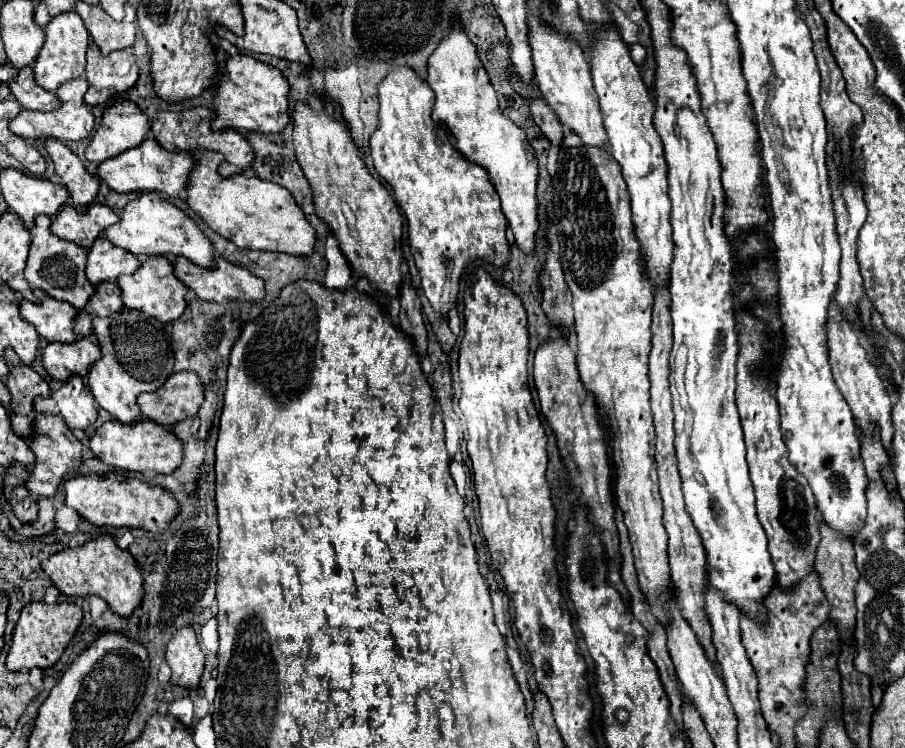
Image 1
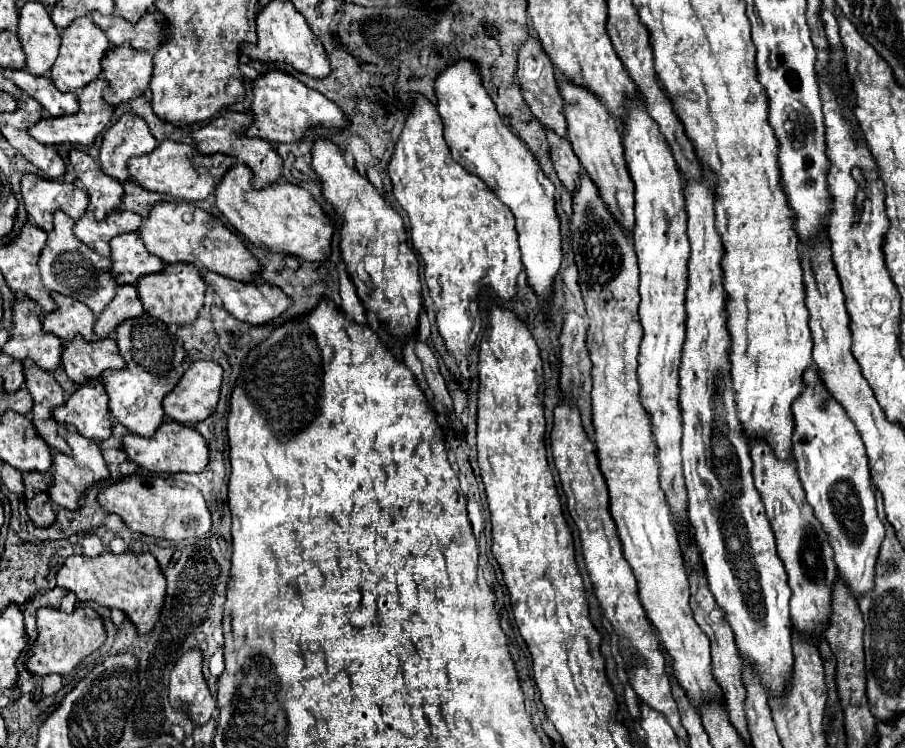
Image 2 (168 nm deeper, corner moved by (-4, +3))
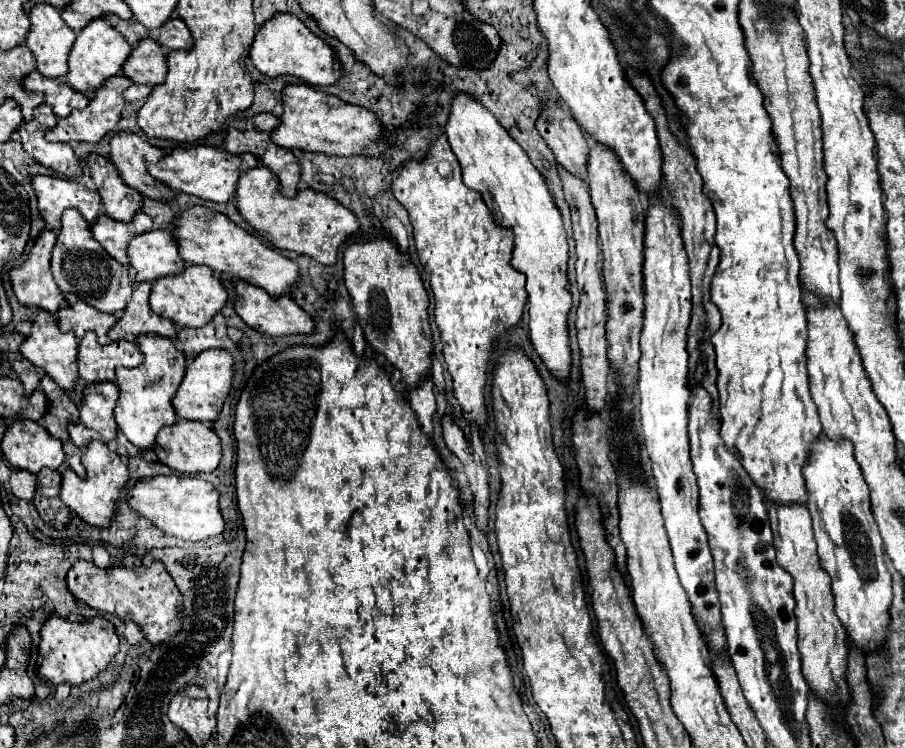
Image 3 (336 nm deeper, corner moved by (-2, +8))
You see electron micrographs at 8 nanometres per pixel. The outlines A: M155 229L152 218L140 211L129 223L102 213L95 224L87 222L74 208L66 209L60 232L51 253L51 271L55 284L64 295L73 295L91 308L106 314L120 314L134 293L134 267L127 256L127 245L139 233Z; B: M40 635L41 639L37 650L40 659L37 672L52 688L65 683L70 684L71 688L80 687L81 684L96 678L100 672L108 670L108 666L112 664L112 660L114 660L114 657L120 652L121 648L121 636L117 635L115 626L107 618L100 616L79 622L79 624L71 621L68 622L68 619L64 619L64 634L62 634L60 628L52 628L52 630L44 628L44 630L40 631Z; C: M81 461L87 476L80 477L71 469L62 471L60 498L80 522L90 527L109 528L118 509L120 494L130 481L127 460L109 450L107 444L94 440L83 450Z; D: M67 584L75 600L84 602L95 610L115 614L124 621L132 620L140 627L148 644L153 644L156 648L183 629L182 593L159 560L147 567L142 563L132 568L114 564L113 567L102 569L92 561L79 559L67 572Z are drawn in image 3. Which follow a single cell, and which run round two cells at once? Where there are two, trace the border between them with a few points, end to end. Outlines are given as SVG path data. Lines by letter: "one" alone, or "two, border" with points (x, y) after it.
A: two, border (91, 224), (90, 234), (102, 247), (117, 261), (129, 265)
B: one
C: one
D: one

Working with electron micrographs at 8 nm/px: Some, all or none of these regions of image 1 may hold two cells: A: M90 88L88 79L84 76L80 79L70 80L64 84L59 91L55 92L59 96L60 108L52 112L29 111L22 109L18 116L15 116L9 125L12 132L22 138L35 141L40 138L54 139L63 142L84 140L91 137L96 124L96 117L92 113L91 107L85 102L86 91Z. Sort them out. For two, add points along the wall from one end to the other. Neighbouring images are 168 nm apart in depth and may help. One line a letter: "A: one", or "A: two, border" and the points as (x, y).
A: one

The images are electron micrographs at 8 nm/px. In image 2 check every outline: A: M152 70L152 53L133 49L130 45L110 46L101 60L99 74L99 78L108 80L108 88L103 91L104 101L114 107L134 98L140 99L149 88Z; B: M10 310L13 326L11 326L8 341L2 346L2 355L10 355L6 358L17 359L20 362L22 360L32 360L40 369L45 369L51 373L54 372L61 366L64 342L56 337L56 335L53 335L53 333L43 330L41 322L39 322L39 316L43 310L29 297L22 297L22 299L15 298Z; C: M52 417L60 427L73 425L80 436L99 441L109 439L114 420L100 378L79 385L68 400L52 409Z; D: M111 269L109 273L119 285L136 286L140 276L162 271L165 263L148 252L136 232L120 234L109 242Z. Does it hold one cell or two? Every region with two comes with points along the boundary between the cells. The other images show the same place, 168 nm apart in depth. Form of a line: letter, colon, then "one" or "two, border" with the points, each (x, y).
A: one
B: one
C: one
D: one

